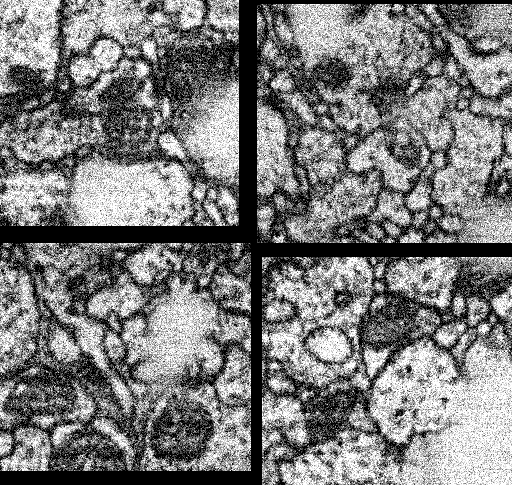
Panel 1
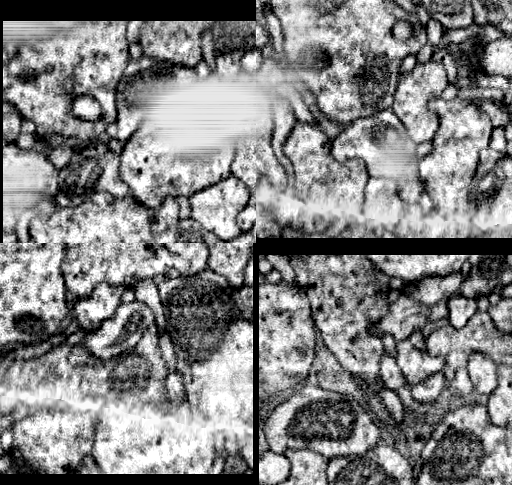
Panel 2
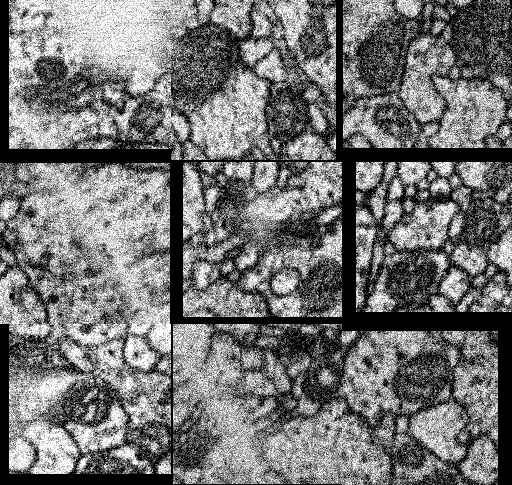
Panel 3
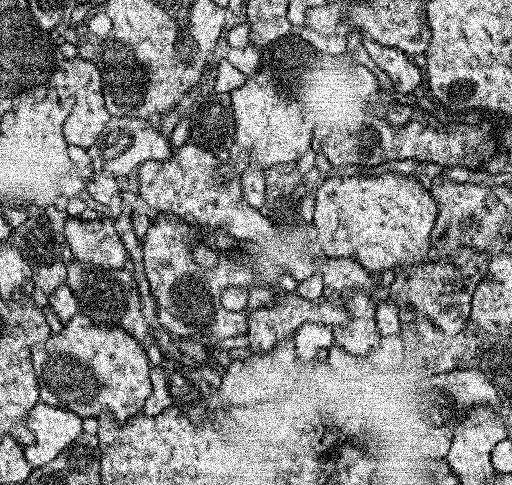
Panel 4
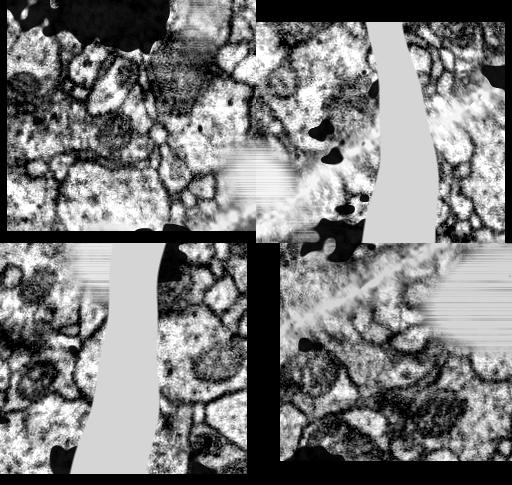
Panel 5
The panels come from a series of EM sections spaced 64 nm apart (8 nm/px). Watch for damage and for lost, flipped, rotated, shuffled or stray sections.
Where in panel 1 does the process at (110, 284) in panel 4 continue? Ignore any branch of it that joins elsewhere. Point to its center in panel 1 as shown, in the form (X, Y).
(392, 322)

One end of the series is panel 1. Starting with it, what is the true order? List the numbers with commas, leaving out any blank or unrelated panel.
1, 2, 5, 3, 4

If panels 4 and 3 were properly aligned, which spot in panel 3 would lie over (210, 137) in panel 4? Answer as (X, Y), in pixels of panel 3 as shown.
(289, 126)

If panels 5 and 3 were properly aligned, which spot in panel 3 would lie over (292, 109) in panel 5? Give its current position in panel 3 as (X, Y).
(324, 74)

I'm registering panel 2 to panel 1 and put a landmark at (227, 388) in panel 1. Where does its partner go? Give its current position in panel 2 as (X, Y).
(502, 415)

